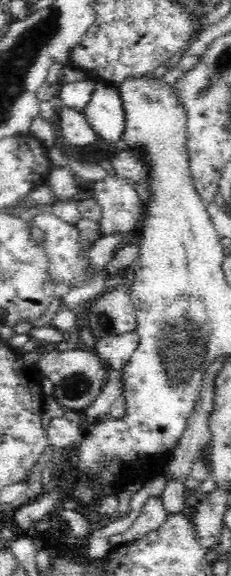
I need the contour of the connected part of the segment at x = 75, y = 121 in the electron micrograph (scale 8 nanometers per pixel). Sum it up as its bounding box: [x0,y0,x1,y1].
[55,106,99,146]

